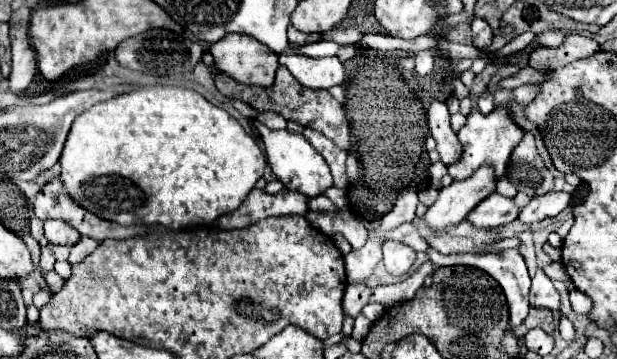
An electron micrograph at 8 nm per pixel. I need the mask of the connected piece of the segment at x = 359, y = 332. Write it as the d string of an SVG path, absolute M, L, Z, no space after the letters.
M362 314L356 318L356 324L354 324L354 332L352 332L352 338L354 340L362 340L366 334L368 334L368 330L370 330L370 326L372 326L372 322L370 320L366 320Z

